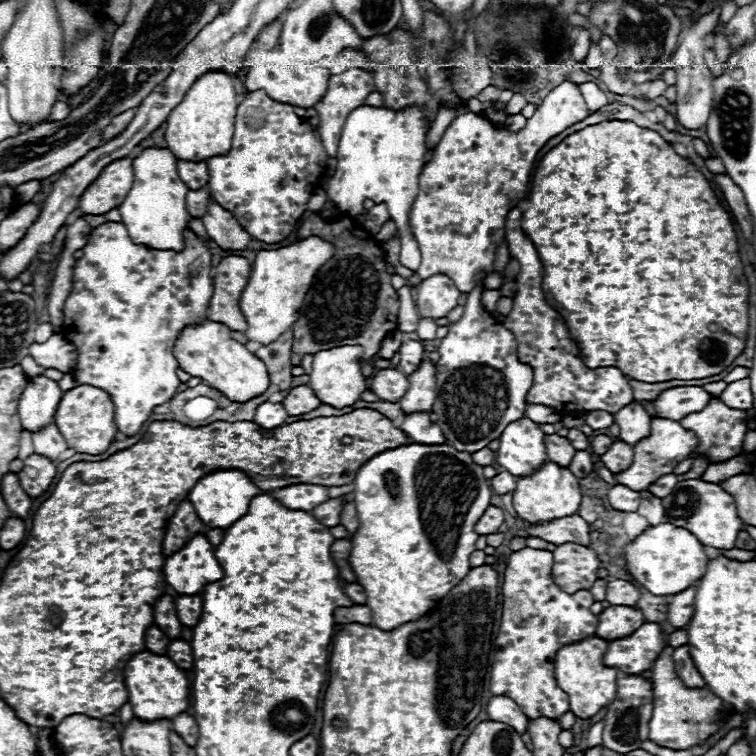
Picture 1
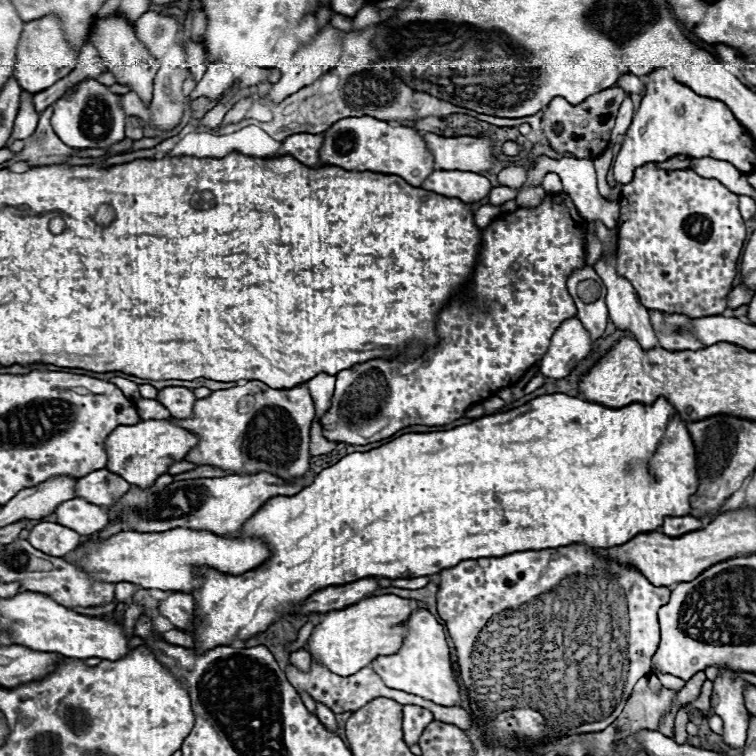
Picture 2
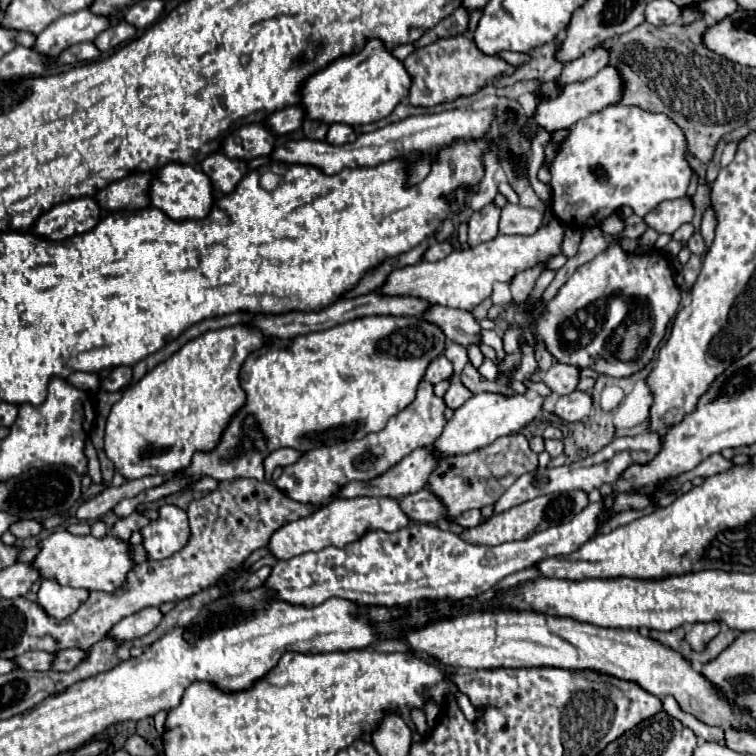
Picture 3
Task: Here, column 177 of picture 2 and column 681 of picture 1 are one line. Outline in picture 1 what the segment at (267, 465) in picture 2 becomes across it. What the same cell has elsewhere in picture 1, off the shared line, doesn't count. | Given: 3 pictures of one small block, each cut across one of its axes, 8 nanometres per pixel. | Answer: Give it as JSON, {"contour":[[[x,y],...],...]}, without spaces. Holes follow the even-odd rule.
{"contour":[[[712,398],[704,410],[684,416],[680,420],[680,424],[684,428],[692,430],[700,440],[702,448],[698,446],[696,452],[692,454],[692,458],[696,458],[700,454],[706,454],[712,462],[722,462],[722,460],[728,460],[736,454],[742,454],[742,442],[744,442],[744,436],[750,428],[750,414],[746,410],[732,410],[720,398]]]}

